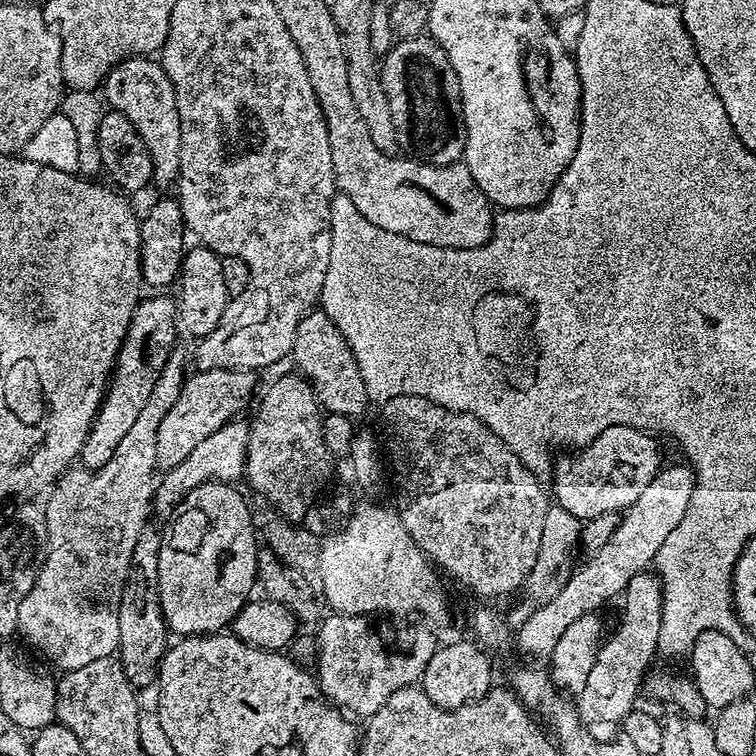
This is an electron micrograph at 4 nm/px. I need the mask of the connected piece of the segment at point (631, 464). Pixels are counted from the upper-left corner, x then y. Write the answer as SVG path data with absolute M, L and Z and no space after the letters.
M629 424L610 426L575 454L561 456L554 464L554 500L580 522L636 504L662 467L660 448L652 434Z

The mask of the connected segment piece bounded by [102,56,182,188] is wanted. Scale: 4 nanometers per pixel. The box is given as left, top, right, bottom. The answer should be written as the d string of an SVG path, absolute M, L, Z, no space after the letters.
M129 56L109 72L102 85L102 96L107 103L108 100L112 103L109 105L115 111L126 114L126 118L134 122L138 134L142 134L142 142L146 142L146 150L150 150L152 159L152 184L160 188L172 184L173 187L180 178L182 122L178 118L174 86L159 59Z

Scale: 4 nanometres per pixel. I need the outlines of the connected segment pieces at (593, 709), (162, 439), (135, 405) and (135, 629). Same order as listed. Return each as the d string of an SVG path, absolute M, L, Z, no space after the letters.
M641 570L630 578L628 587L622 593L624 609L620 612L620 625L612 632L612 637L605 639L600 647L596 649L594 666L590 669L590 674L586 674L586 686L575 697L576 712L580 716L580 723L588 729L589 736L593 740L611 740L617 735L618 726L623 725L626 714L634 711L638 695L642 688L642 679L649 669L648 663L652 659L657 659L659 626L662 624L663 590L660 579L655 571Z
M212 368L209 372L197 371L196 376L189 375L178 394L178 402L170 406L162 426L158 426L158 446L156 462L161 469L167 470L178 466L194 446L205 438L210 438L214 430L222 430L231 420L237 419L248 403L251 405L252 391L256 388L257 373L243 368Z
M152 294L154 296L141 299L136 305L134 314L130 318L130 326L124 335L116 364L112 367L112 375L108 381L108 387L104 389L104 401L96 411L94 422L88 431L88 437L84 443L82 453L83 467L95 470L106 466L118 450L118 442L126 435L126 430L134 426L142 406L150 398L150 390L154 390L154 382L158 382L160 371L168 360L168 355L177 347L176 332L178 333L178 304L168 294Z
M149 522L142 526L138 542L134 542L134 554L130 554L130 570L122 590L118 610L118 659L133 689L148 688L157 683L160 662L170 647L170 629L164 621L160 605L160 579L158 578L158 554L164 541L161 529Z

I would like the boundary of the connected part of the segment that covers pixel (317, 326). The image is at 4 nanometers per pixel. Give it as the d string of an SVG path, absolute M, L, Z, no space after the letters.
M312 309L298 324L290 358L297 367L297 373L312 385L316 400L325 413L359 418L370 407L366 382L362 382L362 370L358 370L358 362L346 338L323 309Z

